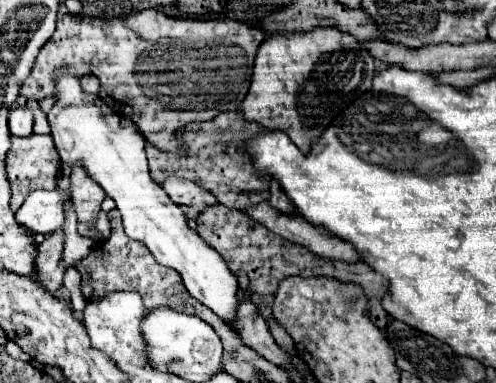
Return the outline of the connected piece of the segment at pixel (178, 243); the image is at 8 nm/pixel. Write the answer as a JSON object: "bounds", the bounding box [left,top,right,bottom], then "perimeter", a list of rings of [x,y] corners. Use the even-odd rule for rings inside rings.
{"bounds":[47,76,237,322],"perimeter":[[[63,76],[63,102],[55,104],[47,114],[51,124],[51,136],[55,140],[61,162],[75,166],[83,162],[89,176],[115,200],[121,212],[125,234],[143,242],[159,264],[169,266],[181,274],[181,280],[189,294],[213,310],[223,322],[237,318],[237,276],[229,270],[227,262],[207,246],[195,230],[187,226],[183,210],[169,200],[165,190],[149,176],[145,138],[141,132],[119,126],[119,116],[97,96],[85,94],[79,86],[79,78]]]}

